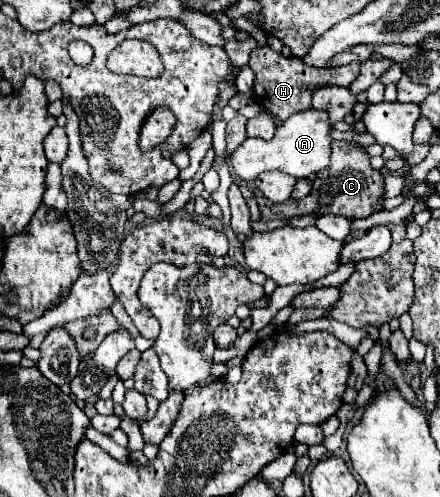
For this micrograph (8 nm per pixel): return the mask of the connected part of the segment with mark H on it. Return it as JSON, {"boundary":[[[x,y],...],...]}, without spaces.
{"boundary":[[[270,46],[264,48],[254,48],[250,52],[250,62],[248,66],[254,70],[256,80],[254,80],[254,96],[256,102],[274,112],[278,118],[290,118],[296,112],[308,110],[310,108],[310,98],[314,88],[320,86],[348,86],[356,80],[360,74],[360,64],[348,64],[348,66],[338,66],[338,68],[310,68],[302,64],[298,58],[284,58],[282,54],[274,52]]]}

